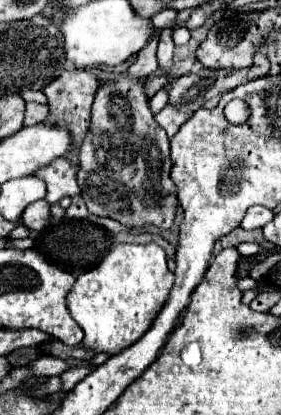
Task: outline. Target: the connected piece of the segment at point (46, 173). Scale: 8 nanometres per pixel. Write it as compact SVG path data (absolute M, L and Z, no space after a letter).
M55 159L49 167L43 167L37 171L37 177L41 177L47 183L47 201L57 203L63 197L79 195L81 189L77 185L77 171L79 163L71 159Z

